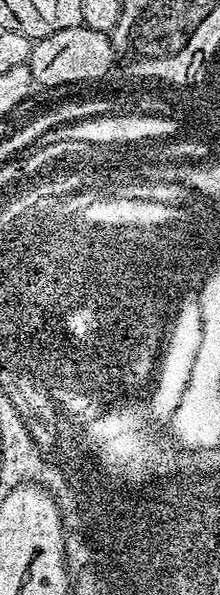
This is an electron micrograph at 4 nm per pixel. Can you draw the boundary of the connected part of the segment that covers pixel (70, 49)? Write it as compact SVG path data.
M71 28L58 30L46 38L35 41L28 59L28 69L32 72L33 81L44 88L60 88L63 84L80 84L83 80L100 80L112 68L114 53L112 42L107 32L93 28Z

